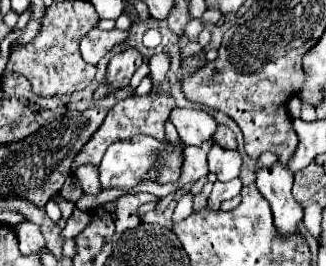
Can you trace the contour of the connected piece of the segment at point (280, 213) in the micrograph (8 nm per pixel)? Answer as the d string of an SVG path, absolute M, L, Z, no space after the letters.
M274 163L256 173L256 187L270 203L274 225L280 237L296 235L304 217L304 207L292 197L292 173L288 167Z

